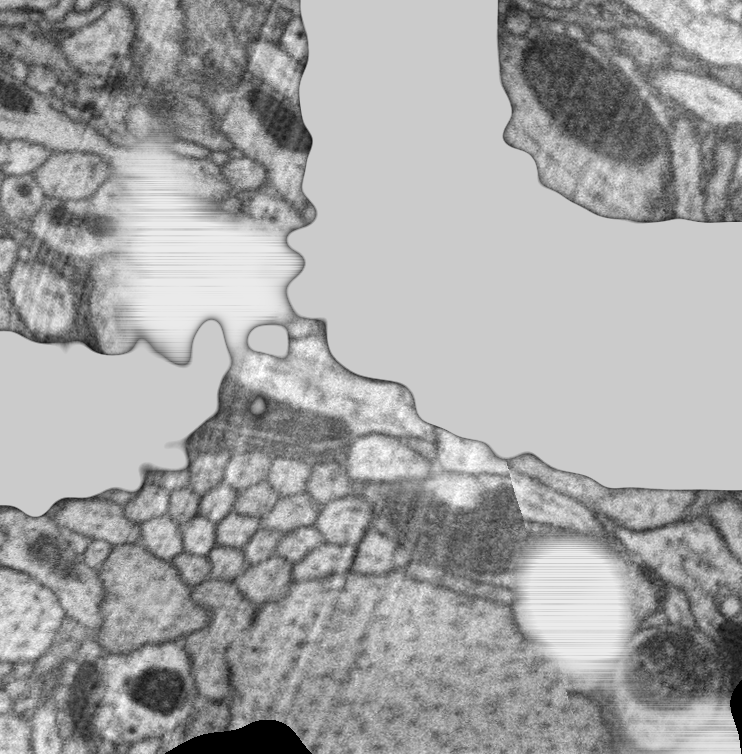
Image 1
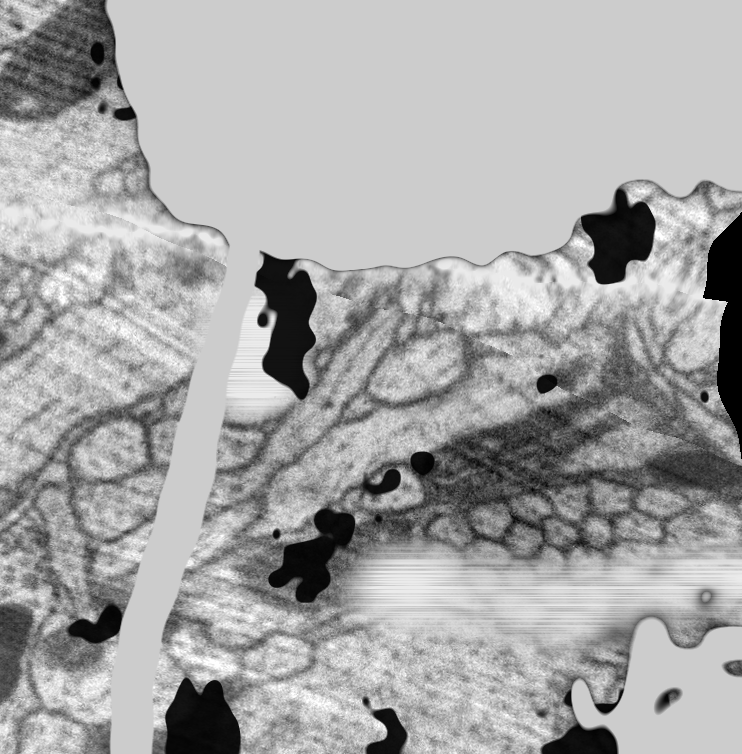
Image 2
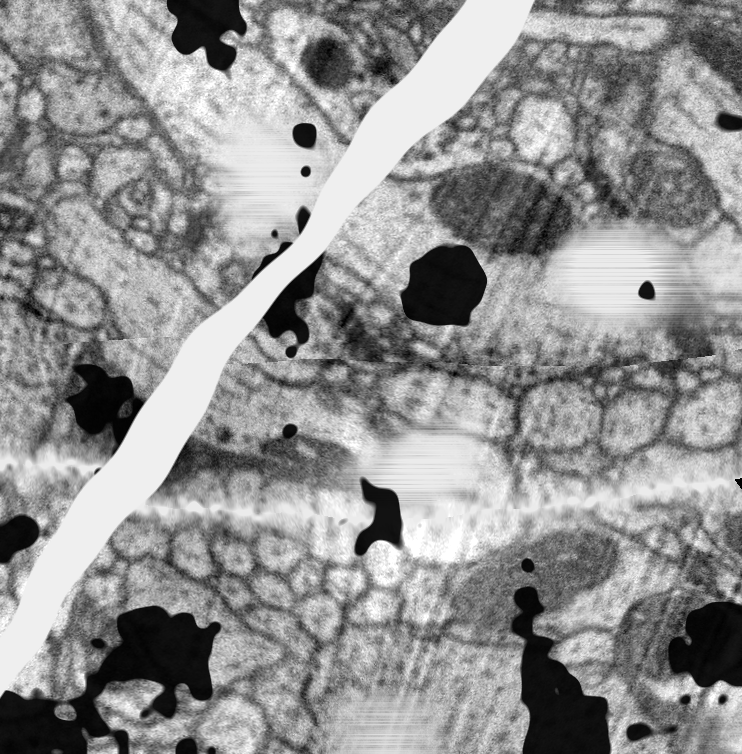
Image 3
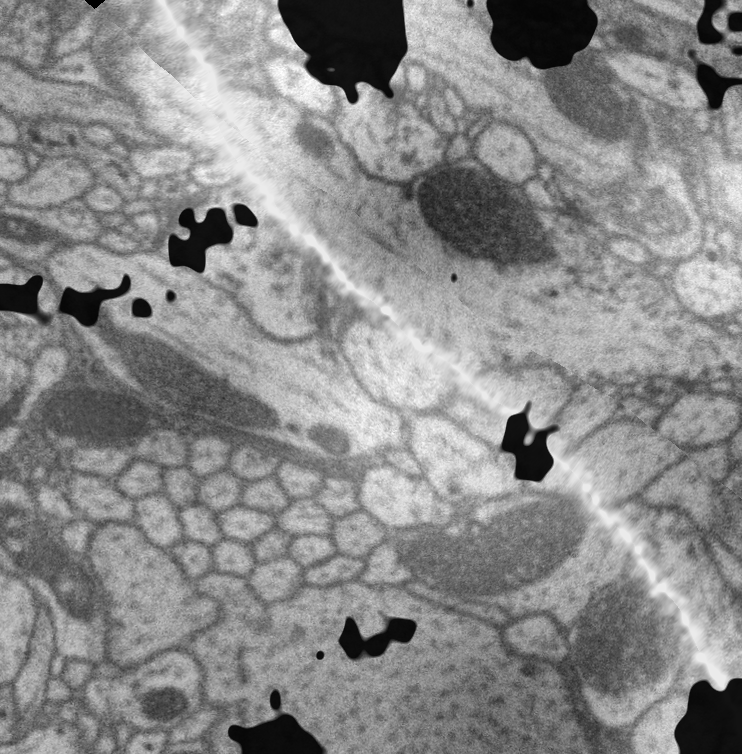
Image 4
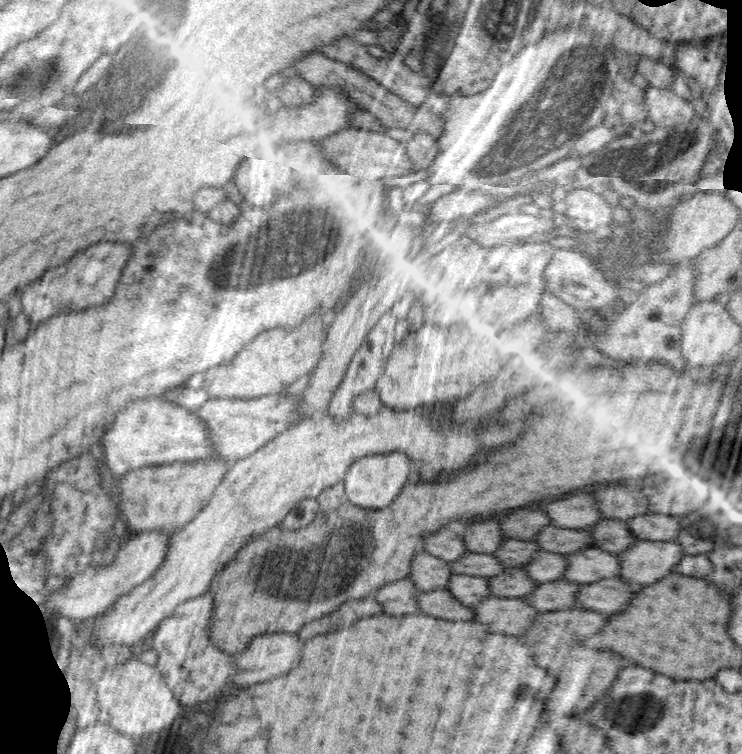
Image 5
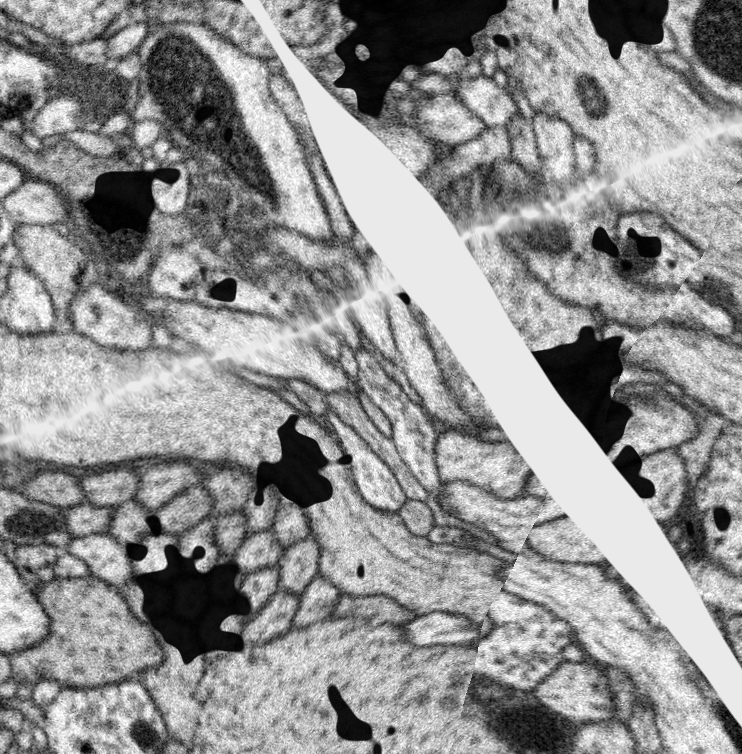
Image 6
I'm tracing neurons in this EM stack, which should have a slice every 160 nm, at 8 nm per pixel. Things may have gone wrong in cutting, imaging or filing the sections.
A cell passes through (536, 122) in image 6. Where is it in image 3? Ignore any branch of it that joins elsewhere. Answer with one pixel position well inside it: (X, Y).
(542, 133)

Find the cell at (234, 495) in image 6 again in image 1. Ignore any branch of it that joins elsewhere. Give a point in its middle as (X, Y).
(243, 471)

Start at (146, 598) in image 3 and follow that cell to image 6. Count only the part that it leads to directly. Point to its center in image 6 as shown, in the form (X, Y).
(94, 637)

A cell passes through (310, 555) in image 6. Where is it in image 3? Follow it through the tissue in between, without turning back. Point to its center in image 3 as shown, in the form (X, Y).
(384, 562)

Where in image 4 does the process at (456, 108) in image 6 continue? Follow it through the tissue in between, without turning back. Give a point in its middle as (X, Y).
(216, 173)

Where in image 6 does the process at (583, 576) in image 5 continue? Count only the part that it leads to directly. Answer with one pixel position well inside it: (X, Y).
(153, 558)

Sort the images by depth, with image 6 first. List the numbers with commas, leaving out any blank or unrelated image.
6, 5, 2, 1, 4, 3

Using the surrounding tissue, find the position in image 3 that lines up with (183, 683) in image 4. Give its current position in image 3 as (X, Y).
(229, 716)

